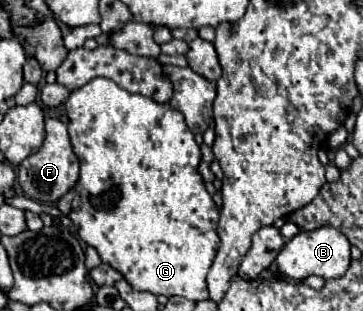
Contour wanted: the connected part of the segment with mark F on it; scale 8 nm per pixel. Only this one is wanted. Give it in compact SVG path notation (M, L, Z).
M47 118L45 120L45 142L39 152L31 154L19 164L19 186L23 188L25 196L43 202L43 204L55 204L79 178L79 160L73 152L67 124L63 124L59 118Z

